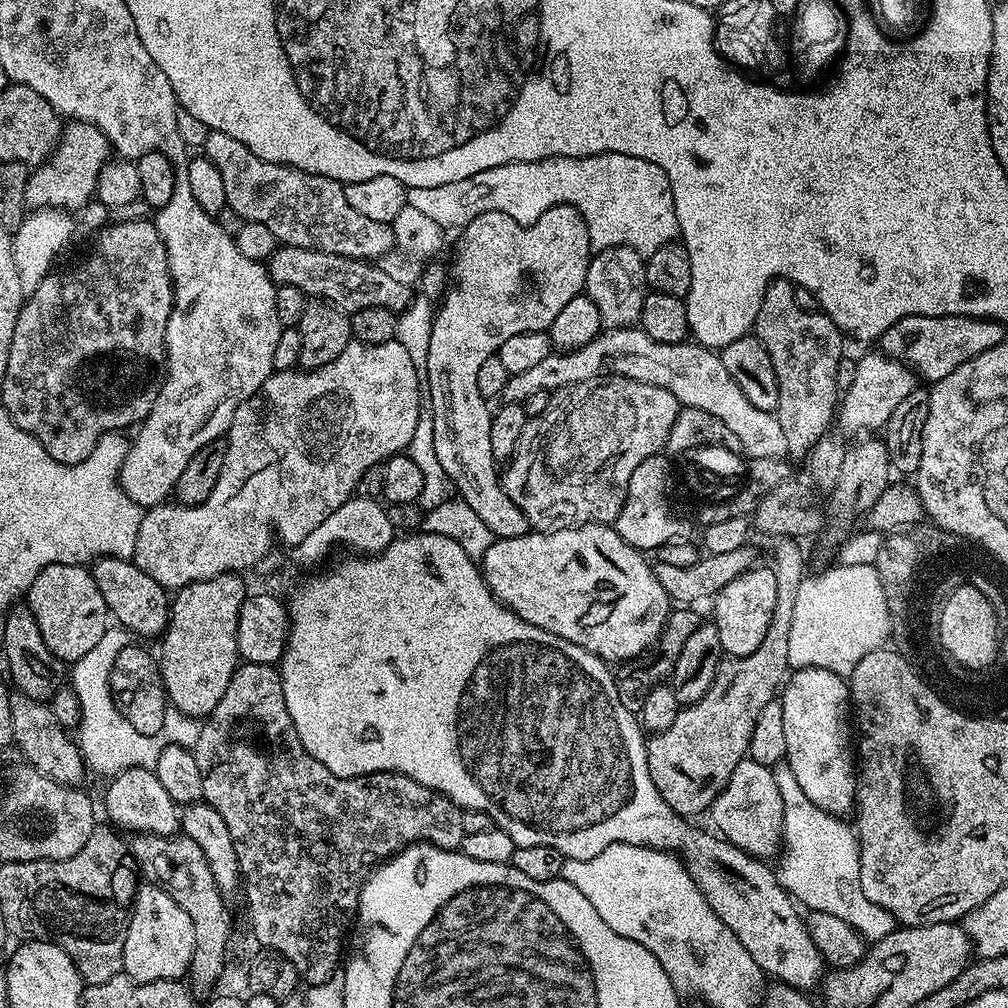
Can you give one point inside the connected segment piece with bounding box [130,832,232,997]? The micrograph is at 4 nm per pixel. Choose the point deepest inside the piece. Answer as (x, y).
(175, 864)

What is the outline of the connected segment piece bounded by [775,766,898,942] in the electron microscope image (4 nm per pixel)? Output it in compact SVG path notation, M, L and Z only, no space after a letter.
M777 767L775 773L784 803L784 834L778 867L780 885L805 909L835 914L837 918L842 918L842 922L850 922L850 926L854 926L865 941L875 942L896 931L898 925L895 918L862 894L860 841L853 825L814 806L788 767Z

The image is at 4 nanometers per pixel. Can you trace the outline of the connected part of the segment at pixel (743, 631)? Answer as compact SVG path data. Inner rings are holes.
M753 566L738 578L734 578L734 582L726 582L720 595L715 597L714 623L718 630L718 638L722 638L722 647L728 656L754 654L754 650L758 650L758 646L761 645L762 638L766 638L770 618L774 618L774 606L778 602L778 582L771 567L760 567Z

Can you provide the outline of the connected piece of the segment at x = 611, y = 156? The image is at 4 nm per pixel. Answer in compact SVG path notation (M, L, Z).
M603 152L597 156L551 156L548 160L499 164L490 170L482 170L482 174L462 178L462 182L446 182L446 186L418 186L407 189L407 194L408 206L419 209L420 213L431 217L445 230L462 230L474 222L478 214L491 212L510 214L510 218L519 224L533 224L556 204L569 204L583 214L590 242L596 250L626 246L635 252L647 254L673 243L680 231L666 174L654 166L654 162L646 162L646 158L634 158L630 154Z

